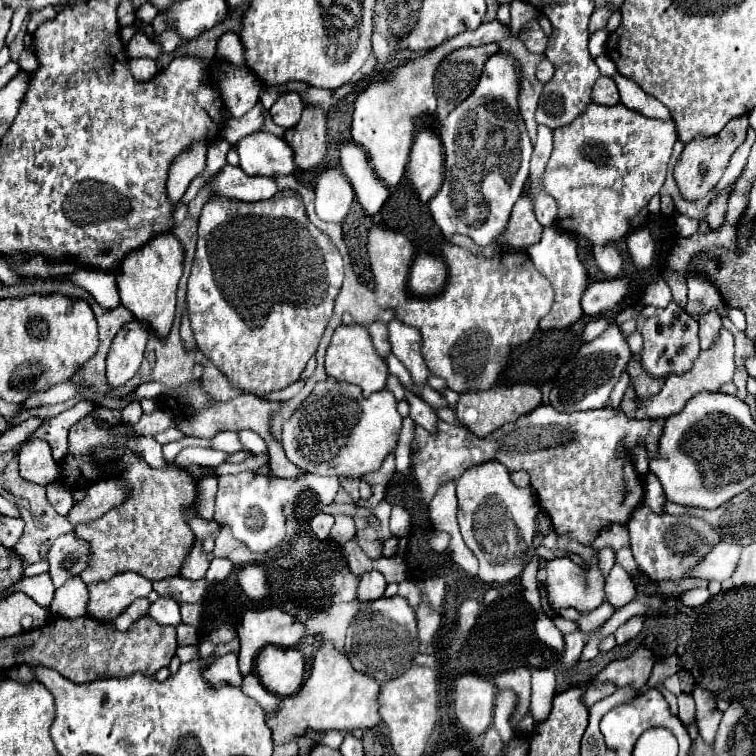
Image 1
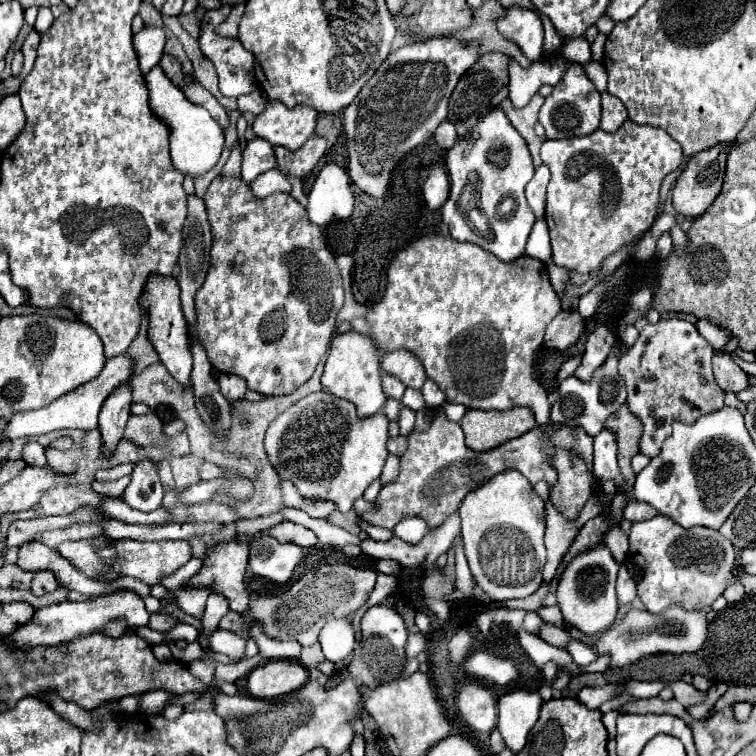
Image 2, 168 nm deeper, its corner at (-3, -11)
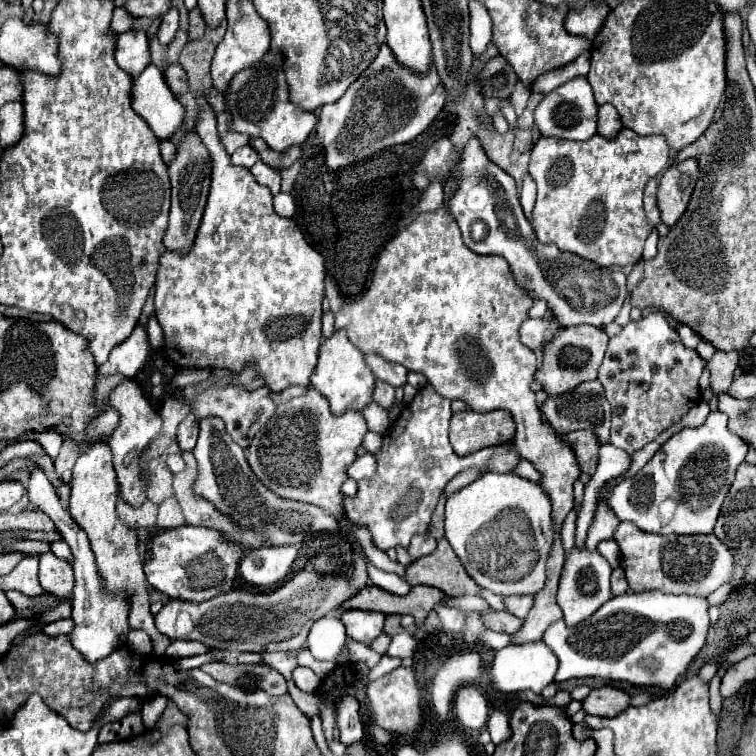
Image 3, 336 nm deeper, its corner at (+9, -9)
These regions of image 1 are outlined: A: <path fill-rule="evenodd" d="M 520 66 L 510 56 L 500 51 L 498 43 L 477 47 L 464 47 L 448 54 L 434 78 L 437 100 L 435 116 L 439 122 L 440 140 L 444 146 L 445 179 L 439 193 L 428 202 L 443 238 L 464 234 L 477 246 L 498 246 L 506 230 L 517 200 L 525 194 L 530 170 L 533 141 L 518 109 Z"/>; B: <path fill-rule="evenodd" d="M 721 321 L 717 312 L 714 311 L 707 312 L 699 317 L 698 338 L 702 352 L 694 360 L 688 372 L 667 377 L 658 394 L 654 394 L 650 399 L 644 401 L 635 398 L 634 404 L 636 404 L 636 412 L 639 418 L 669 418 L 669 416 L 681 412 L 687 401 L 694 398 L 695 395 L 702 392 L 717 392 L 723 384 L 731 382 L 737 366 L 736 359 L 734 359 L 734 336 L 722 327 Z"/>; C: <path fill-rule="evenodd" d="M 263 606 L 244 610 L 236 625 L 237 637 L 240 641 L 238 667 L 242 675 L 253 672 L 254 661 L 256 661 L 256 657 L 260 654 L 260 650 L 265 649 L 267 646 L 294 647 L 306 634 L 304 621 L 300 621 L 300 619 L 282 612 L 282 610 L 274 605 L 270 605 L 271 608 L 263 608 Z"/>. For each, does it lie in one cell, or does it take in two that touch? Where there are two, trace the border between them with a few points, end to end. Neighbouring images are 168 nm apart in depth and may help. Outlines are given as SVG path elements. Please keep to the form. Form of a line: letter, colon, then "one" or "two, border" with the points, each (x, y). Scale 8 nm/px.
A: two, border (499, 51), (486, 61), (472, 91), (440, 120)
B: two, border (722, 327), (717, 338), (709, 347), (702, 351)
C: one

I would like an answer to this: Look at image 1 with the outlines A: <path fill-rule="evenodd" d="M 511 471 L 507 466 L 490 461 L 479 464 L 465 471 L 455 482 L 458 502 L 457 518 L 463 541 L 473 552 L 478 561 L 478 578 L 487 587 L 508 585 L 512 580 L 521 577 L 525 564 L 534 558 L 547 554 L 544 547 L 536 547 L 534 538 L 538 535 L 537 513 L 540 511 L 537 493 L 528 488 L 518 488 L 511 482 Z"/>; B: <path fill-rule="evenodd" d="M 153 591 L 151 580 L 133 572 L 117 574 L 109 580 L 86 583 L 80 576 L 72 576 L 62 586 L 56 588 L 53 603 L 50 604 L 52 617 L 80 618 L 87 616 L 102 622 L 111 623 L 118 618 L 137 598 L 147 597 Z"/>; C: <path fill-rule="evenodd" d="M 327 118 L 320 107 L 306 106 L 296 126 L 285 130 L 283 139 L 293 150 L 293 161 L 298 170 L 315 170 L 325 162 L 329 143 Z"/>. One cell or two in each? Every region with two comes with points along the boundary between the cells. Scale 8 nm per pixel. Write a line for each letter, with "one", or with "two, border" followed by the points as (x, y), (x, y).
A: one
B: two, border (86, 583), (87, 599), (86, 614)
C: one

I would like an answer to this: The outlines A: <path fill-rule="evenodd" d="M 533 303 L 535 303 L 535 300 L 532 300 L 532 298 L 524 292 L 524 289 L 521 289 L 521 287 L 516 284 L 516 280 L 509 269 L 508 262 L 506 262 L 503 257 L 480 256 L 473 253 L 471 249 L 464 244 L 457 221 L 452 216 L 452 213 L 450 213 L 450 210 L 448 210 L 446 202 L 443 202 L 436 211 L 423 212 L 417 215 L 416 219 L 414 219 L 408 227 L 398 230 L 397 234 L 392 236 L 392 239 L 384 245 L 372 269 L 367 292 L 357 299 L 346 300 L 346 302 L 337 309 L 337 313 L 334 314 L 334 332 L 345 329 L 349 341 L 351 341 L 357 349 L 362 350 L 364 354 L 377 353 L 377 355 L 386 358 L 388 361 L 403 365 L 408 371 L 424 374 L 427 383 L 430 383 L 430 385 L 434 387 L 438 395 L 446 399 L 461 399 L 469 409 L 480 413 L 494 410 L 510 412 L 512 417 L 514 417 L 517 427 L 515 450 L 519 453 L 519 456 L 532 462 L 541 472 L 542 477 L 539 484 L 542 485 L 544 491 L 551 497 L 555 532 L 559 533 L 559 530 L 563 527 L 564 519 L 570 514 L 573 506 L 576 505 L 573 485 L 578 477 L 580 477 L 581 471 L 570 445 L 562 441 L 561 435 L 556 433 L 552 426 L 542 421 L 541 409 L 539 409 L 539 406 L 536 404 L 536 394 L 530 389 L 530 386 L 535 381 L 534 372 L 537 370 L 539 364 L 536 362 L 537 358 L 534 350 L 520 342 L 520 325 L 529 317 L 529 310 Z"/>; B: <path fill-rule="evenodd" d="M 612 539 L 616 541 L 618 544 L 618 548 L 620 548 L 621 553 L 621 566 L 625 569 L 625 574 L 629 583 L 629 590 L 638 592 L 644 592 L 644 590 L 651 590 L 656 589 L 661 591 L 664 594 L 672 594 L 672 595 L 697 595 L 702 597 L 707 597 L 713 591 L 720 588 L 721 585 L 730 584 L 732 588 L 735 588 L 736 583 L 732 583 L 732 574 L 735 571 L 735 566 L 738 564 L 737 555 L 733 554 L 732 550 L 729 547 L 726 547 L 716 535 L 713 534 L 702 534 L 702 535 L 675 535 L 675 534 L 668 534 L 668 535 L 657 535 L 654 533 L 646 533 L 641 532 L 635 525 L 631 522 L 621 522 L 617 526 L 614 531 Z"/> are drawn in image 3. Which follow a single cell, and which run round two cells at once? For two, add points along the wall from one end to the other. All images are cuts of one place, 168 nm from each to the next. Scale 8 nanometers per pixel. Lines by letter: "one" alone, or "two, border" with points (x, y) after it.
A: one
B: one

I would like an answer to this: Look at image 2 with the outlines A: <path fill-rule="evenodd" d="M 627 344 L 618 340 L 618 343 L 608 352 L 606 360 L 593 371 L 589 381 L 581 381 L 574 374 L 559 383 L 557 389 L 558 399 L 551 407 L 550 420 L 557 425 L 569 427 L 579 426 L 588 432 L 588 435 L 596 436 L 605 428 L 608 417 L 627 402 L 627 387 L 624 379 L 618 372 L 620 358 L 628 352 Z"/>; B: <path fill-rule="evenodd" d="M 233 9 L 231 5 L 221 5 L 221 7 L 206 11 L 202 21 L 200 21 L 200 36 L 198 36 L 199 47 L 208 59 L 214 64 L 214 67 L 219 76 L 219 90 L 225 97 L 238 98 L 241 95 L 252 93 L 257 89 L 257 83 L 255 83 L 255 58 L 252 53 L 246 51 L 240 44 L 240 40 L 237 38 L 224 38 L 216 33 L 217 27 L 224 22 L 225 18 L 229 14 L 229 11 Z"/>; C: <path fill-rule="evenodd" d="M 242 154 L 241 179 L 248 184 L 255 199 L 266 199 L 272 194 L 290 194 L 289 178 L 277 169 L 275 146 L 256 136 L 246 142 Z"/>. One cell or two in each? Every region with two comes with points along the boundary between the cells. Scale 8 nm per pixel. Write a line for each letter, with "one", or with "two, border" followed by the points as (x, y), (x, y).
A: one
B: one
C: two, border (276, 169), (260, 173), (249, 183)

